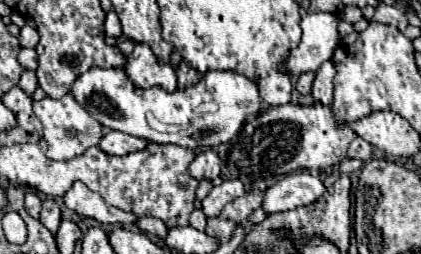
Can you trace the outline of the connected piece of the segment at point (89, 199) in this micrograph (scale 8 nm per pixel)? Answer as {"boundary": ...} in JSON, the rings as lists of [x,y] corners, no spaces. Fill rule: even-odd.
{"boundary":[[[73,182],[73,186],[63,194],[63,204],[69,210],[75,210],[79,216],[95,218],[101,224],[133,224],[135,214],[127,214],[115,206],[107,206],[103,198],[91,192],[83,182]]]}

